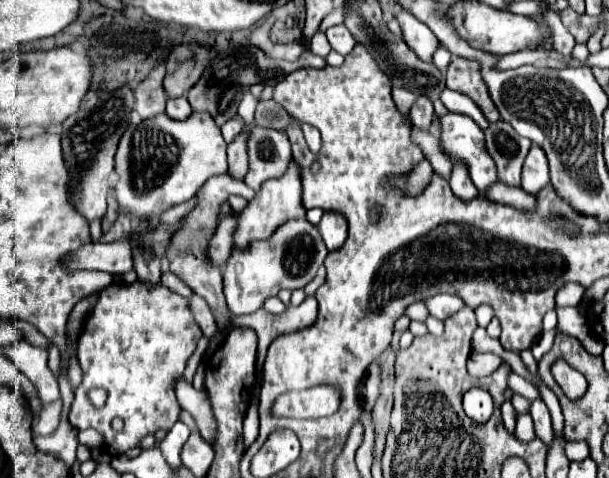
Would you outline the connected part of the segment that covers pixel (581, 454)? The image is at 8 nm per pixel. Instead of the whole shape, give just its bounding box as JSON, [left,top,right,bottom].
[564,440,590,460]

